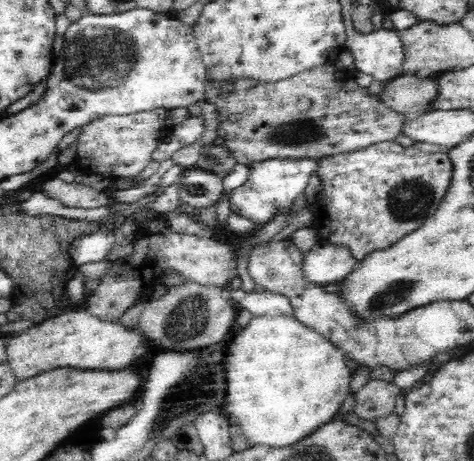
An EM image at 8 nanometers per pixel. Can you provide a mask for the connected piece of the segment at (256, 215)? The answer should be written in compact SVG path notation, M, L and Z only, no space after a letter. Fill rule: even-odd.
M310 158L271 159L249 165L249 176L245 184L234 188L230 194L230 209L239 216L252 220L254 224L268 223L283 207L303 198L309 178L317 170L318 164Z

